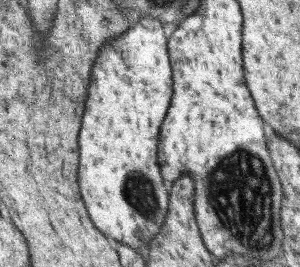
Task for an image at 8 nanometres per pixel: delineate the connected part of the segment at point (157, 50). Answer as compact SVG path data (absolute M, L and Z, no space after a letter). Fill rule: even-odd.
M140 16L136 21L132 22L120 36L115 36L107 40L99 50L95 62L90 71L89 85L86 90L86 97L84 100L84 114L80 117L80 129L77 138L78 149L78 170L77 170L77 187L82 196L82 202L88 210L88 216L92 220L92 224L98 228L98 231L110 240L115 240L129 246L136 248L136 251L147 248L147 244L156 237L156 233L160 231L160 227L165 219L167 213L168 195L171 183L160 178L158 174L158 162L156 162L156 142L158 142L158 134L160 129L160 122L164 119L166 111L168 111L168 103L170 103L170 96L172 95L172 81L171 81L171 66L168 58L167 40L162 31L162 23L150 16Z

